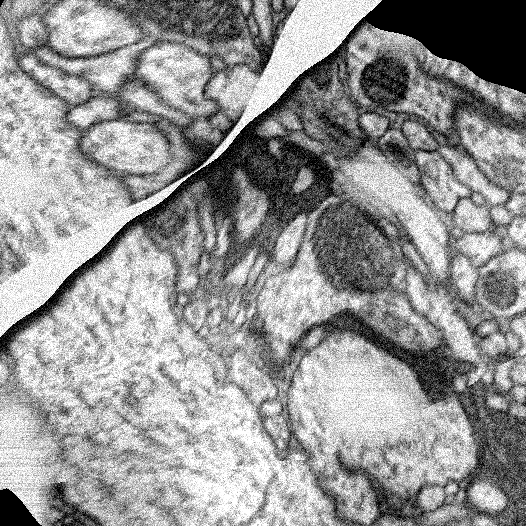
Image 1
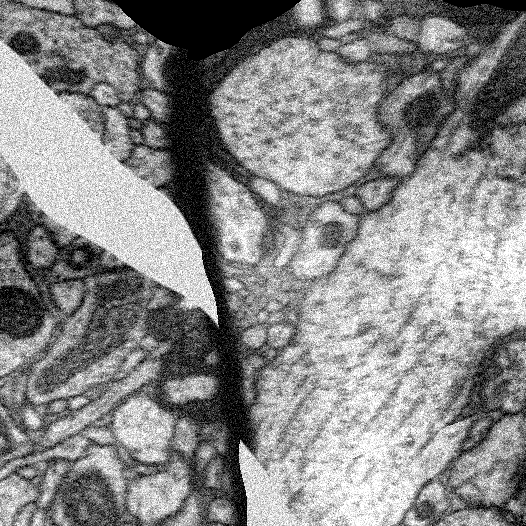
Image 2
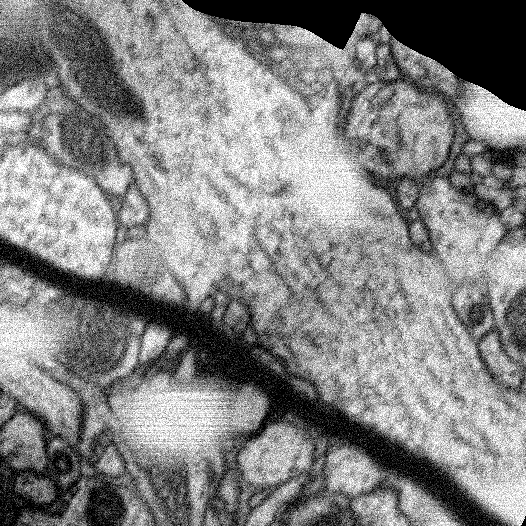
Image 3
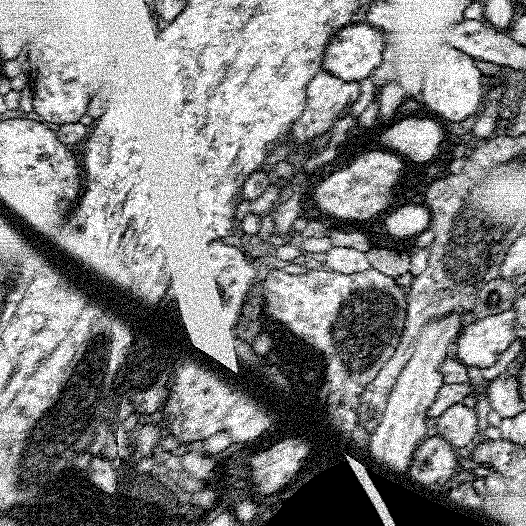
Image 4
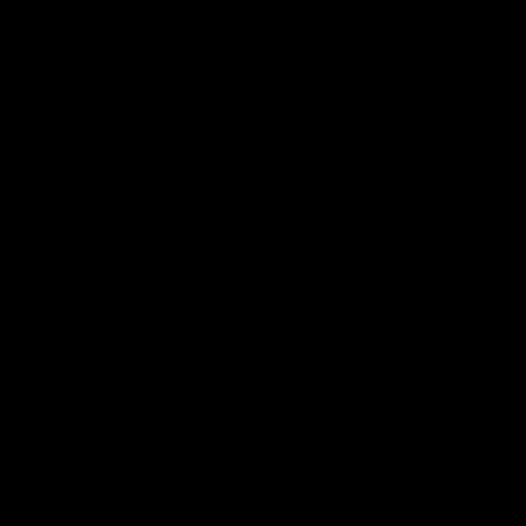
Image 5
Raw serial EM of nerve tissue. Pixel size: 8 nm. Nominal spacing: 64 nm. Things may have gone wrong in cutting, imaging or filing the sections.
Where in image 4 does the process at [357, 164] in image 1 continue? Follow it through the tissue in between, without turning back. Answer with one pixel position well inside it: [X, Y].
[394, 441]

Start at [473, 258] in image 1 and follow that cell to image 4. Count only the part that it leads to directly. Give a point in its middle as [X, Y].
[458, 423]

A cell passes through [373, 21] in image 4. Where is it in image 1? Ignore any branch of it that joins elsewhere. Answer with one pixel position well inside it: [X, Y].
[85, 115]

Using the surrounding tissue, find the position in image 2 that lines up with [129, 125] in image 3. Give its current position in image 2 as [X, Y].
[461, 154]

